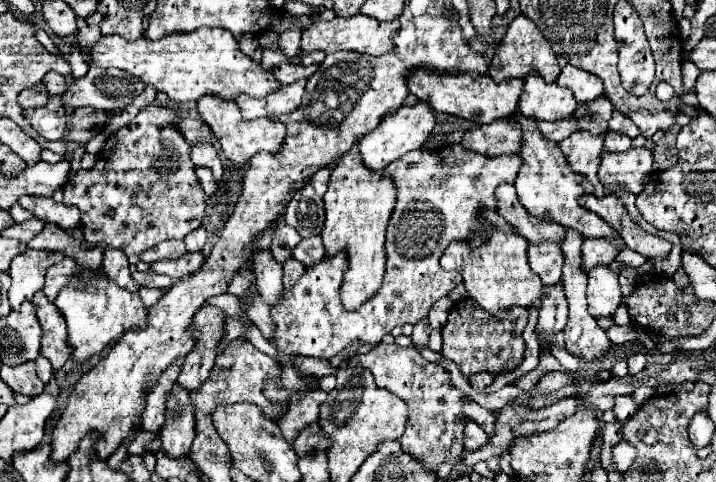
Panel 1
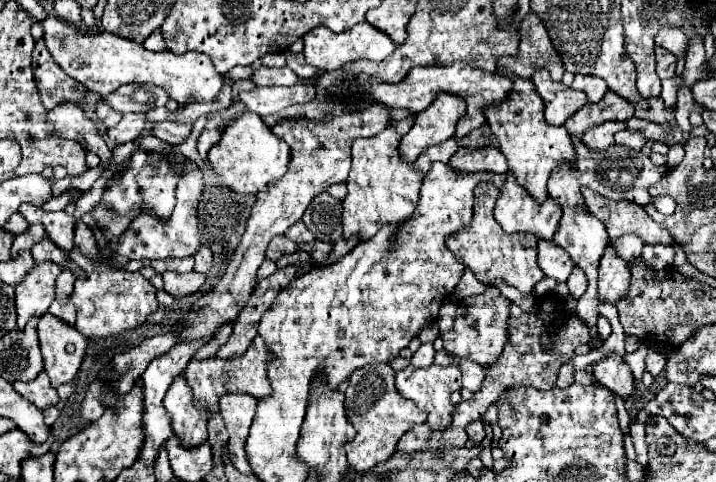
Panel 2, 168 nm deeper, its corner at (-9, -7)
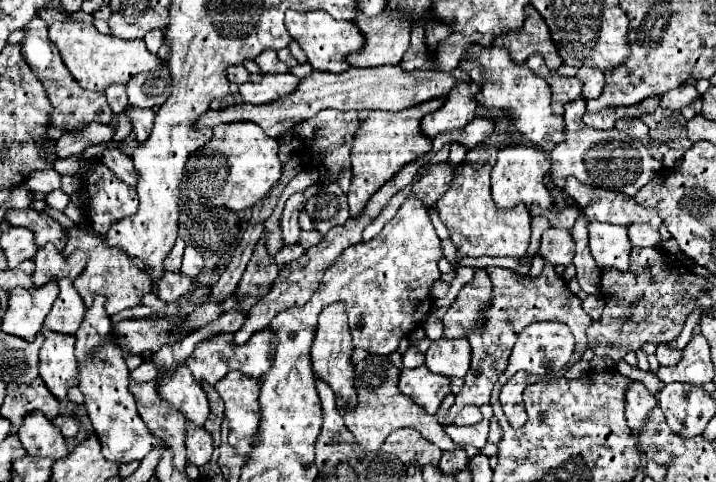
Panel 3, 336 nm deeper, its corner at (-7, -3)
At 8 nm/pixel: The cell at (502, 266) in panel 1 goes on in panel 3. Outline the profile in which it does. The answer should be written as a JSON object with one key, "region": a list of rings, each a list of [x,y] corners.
{"region":[[[479,146],[467,152],[465,162],[455,170],[449,190],[437,200],[437,210],[445,226],[449,228],[451,240],[461,256],[515,256],[523,258],[531,236],[531,214],[527,206],[517,210],[497,210],[491,198],[491,168],[497,160],[495,146]]]}

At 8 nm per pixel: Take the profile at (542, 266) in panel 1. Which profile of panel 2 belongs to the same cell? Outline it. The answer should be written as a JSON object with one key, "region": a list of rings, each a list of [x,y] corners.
{"region":[[[539,240],[539,268],[545,272],[547,278],[565,282],[573,270],[573,262],[563,248],[555,246],[553,242]]]}

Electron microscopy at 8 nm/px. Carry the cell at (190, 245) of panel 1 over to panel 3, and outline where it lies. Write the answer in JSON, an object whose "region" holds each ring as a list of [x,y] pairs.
{"region":[[[187,246],[179,272],[189,278],[195,278],[201,272],[201,268],[203,268],[203,256],[193,246]]]}

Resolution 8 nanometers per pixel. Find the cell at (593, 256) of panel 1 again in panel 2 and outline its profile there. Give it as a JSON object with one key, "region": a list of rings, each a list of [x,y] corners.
{"region":[[[625,234],[625,236],[621,236],[621,238],[611,240],[609,246],[611,246],[611,248],[615,250],[615,254],[619,254],[623,260],[631,262],[631,260],[635,260],[635,258],[641,256],[643,242],[641,242],[641,238],[635,236],[635,234]]]}

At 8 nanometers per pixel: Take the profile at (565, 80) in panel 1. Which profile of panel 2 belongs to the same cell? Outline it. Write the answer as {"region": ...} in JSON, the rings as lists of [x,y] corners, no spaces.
{"region":[[[575,74],[575,80],[573,80],[571,88],[583,90],[587,94],[589,102],[599,102],[603,98],[603,94],[609,90],[607,84],[601,78],[597,78],[597,76],[583,76],[583,74]]]}

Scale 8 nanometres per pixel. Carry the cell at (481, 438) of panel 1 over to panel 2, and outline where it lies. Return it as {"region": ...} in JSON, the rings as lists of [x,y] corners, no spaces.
{"region":[[[471,422],[467,426],[467,434],[469,434],[469,440],[473,444],[481,444],[483,438],[485,438],[485,430],[483,430],[483,424],[481,422]]]}

